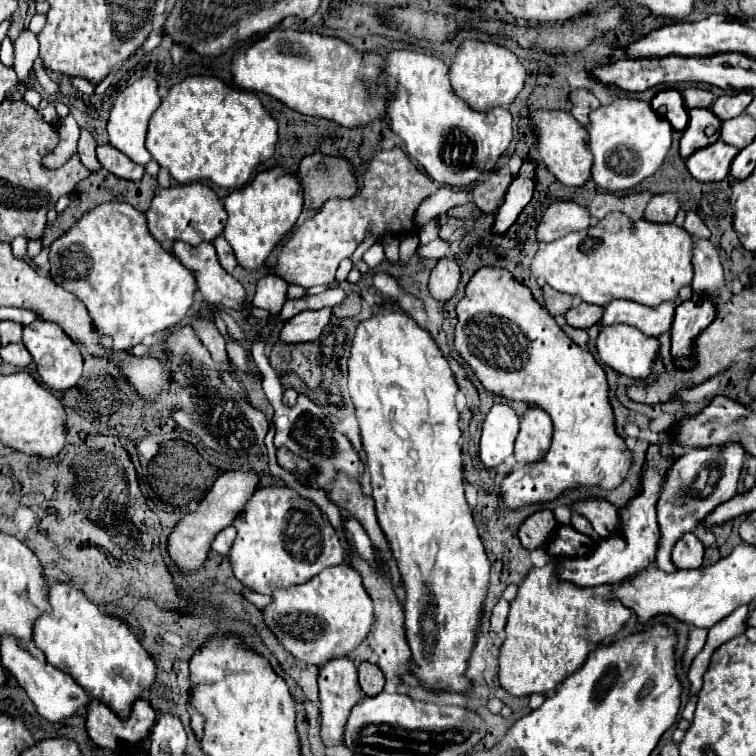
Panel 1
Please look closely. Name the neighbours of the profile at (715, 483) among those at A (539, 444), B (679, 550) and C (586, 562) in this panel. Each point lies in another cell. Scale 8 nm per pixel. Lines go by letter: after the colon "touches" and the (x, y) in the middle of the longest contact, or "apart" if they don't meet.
A: apart
B: touches (673, 547)
C: touches (655, 509)

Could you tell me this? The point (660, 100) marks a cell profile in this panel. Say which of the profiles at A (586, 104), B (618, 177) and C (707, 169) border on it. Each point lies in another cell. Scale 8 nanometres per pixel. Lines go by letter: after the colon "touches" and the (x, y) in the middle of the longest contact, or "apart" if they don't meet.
A: apart
B: touches (662, 116)
C: apart

